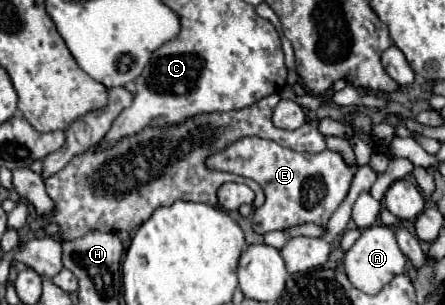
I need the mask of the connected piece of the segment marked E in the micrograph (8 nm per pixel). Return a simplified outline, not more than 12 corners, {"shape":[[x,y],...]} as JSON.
{"shape":[[241,138],[211,156],[263,188],[261,236],[325,226],[357,170],[337,152]]}

